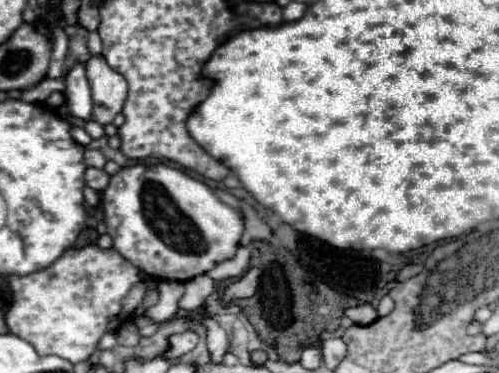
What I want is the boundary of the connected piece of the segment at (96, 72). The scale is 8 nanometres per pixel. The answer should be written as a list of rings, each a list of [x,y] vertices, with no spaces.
[[[101,54],[89,58],[87,78],[93,94],[93,120],[103,126],[111,124],[127,98],[127,80],[115,72]]]

